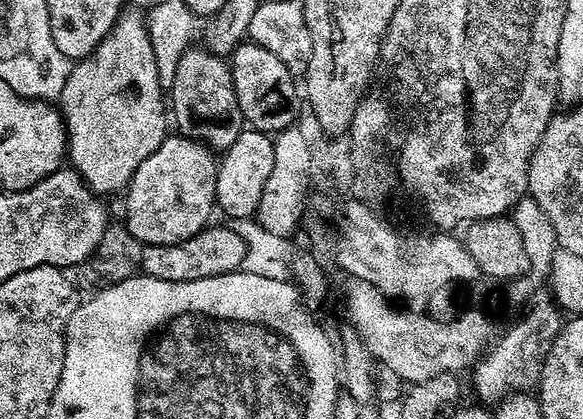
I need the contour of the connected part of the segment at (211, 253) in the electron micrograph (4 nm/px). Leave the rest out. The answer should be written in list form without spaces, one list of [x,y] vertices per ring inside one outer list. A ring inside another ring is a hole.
[[[208,225],[207,229],[197,232],[181,244],[157,244],[143,246],[139,270],[148,278],[157,280],[205,280],[209,276],[221,276],[238,271],[245,260],[245,240],[241,240],[238,229],[227,226]]]

